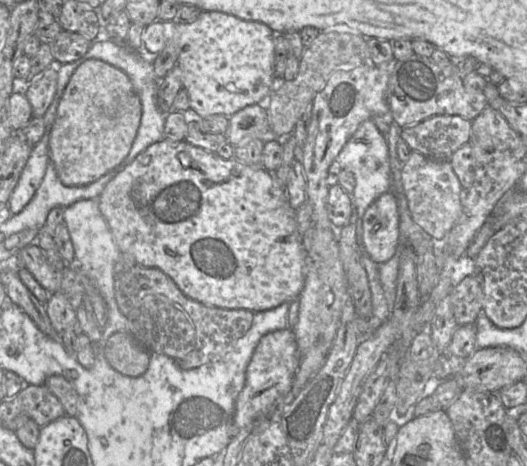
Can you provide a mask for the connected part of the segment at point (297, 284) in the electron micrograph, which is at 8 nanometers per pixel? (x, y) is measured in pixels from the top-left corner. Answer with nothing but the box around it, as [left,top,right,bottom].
[99,139,306,312]

